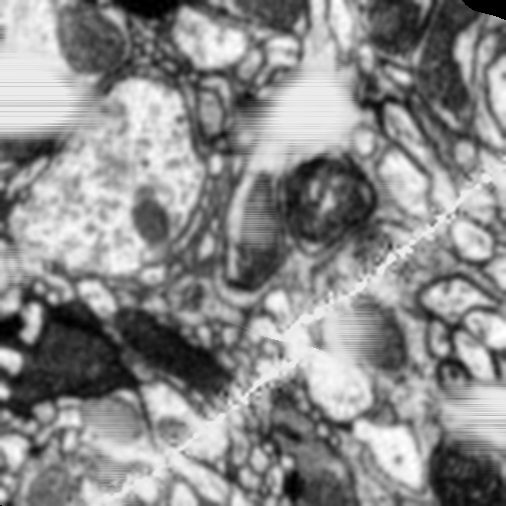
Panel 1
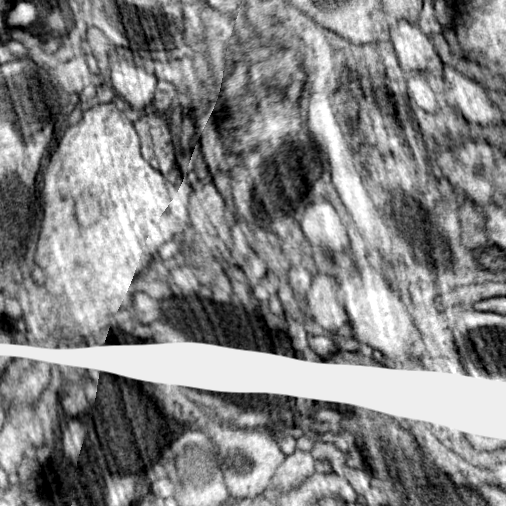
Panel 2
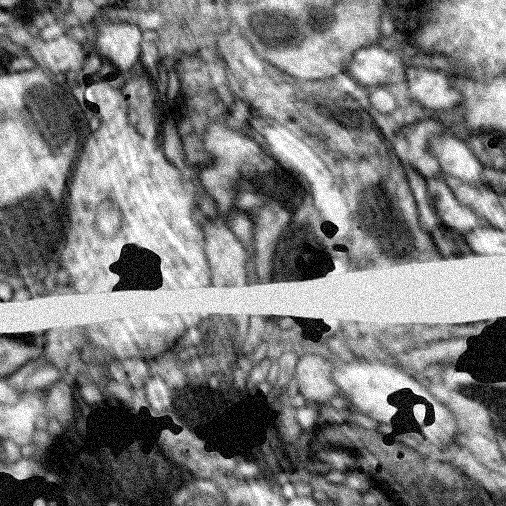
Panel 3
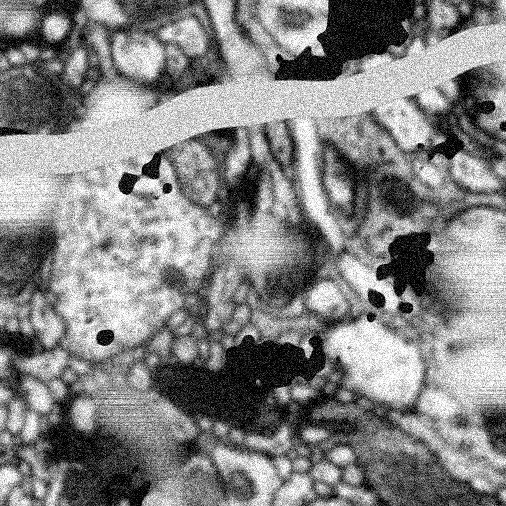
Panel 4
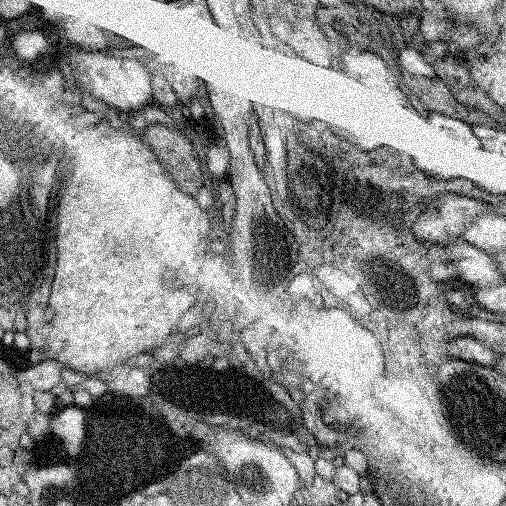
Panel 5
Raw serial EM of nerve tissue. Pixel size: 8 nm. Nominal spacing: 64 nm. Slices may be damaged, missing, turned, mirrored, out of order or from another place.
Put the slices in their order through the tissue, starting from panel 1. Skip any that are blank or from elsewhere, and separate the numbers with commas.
1, 5, 4, 2, 3

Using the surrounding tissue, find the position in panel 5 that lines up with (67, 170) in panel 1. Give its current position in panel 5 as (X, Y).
(74, 271)

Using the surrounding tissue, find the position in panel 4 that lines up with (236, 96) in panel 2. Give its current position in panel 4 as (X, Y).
(245, 161)

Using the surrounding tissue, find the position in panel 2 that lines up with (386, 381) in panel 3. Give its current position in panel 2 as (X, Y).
(381, 305)

